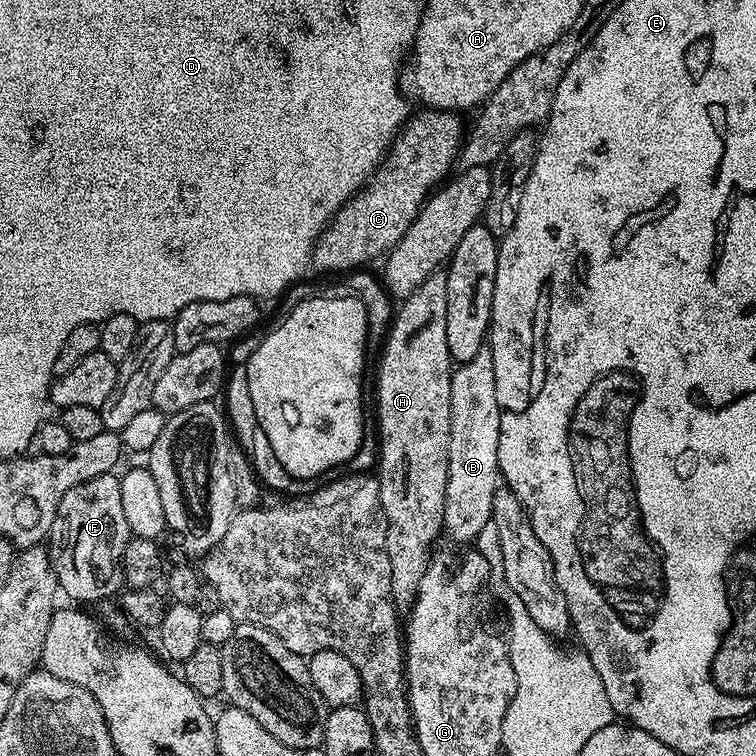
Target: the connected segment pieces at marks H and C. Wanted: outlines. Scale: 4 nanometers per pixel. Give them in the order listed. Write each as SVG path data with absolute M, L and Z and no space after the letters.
M441 270L430 274L430 278L426 278L426 282L422 282L422 286L418 286L418 290L414 290L414 294L410 294L395 309L394 315L391 317L390 327L387 329L386 337L388 341L384 344L384 353L380 356L380 369L374 372L374 380L376 376L376 384L374 383L375 405L374 416L378 421L378 462L380 460L380 472L378 471L378 479L380 481L380 501L382 502L382 510L386 518L386 546L390 554L390 590L392 596L396 599L396 607L400 610L407 610L412 607L418 594L418 586L422 584L422 574L426 574L426 566L432 561L434 555L434 547L432 543L436 540L436 535L441 535L444 527L444 503L446 502L446 474L448 473L448 459L450 458L450 382L452 381L452 373L454 371L454 361L450 350L446 346L446 286L448 285L448 273Z
M443 110L420 111L424 112L417 116L415 113L400 129L371 180L347 200L325 226L312 248L315 267L324 272L348 274L359 269L359 264L370 263L379 252L387 253L399 242L402 234L410 230L420 207L437 185L453 171L466 135L465 125L460 125L461 117Z

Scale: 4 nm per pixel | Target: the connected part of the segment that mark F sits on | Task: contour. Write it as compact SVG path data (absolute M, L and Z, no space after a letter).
M107 472L102 474L98 478L90 478L90 482L82 482L78 486L74 486L74 490L66 490L66 495L62 497L62 502L58 502L58 510L56 511L56 517L54 518L54 526L51 532L48 534L46 541L46 547L48 549L48 557L52 560L52 569L56 575L56 582L61 593L64 592L69 596L69 601L80 602L76 600L100 600L103 596L108 596L111 592L119 593L122 588L121 581L117 579L121 575L121 560L123 558L123 552L126 550L126 546L130 539L130 533L126 526L126 517L122 515L122 490L120 489L120 476Z

